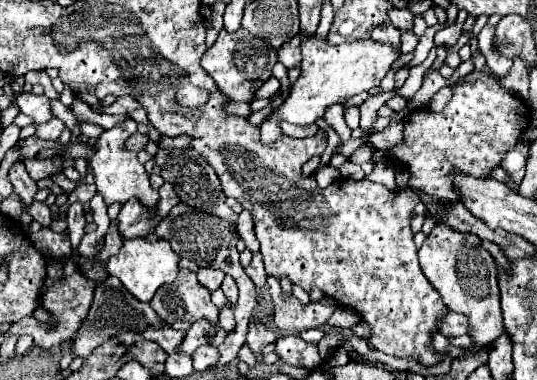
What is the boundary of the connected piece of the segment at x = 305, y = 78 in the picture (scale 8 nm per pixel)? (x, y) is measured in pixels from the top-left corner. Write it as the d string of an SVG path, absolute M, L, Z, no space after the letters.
M302 38L302 64L300 64L300 78L292 84L290 88L290 94L288 98L284 98L284 102L272 110L268 114L268 118L262 122L260 126L260 140L270 146L274 144L276 140L280 140L284 134L282 134L282 128L280 128L280 122L286 120L286 122L292 122L292 124L300 124L300 126L306 126L306 124L314 124L318 118L324 116L326 108L330 108L332 104L340 104L342 100L346 98L352 98L360 92L368 92L370 88L378 86L380 80L386 76L386 72L392 68L392 64L398 60L398 52L392 50L388 44L380 44L380 42L374 42L374 40L368 40L368 42L350 42L350 44L340 44L340 46L330 46L328 42L322 42L318 38Z

